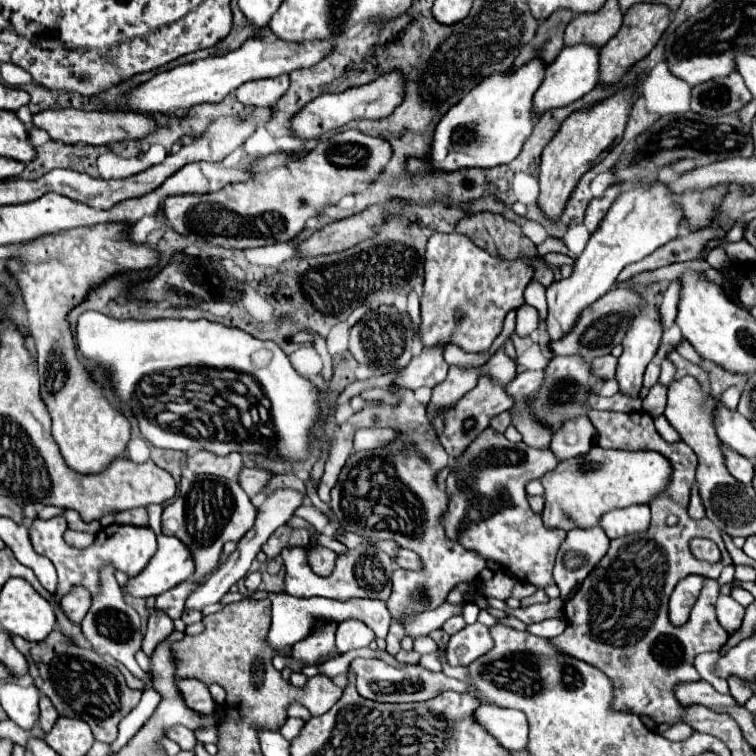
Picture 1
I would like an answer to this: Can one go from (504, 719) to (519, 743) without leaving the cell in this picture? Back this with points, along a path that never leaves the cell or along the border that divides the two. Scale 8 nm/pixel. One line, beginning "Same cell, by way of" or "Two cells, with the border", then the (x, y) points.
Same cell, by way of (516, 731)

